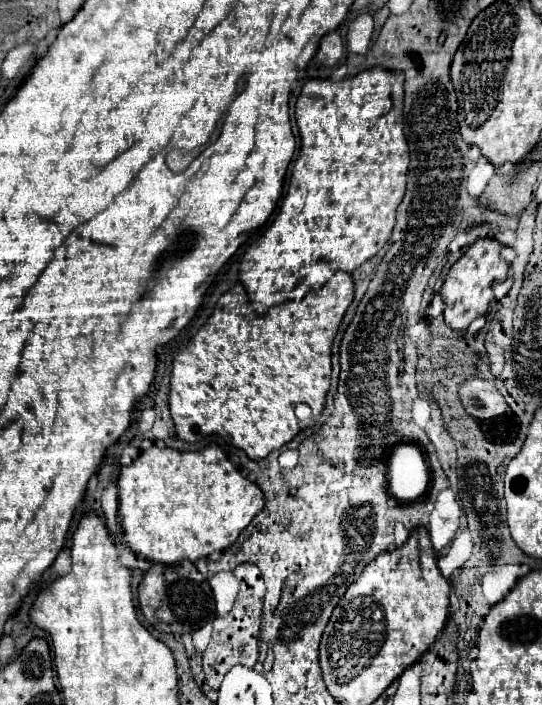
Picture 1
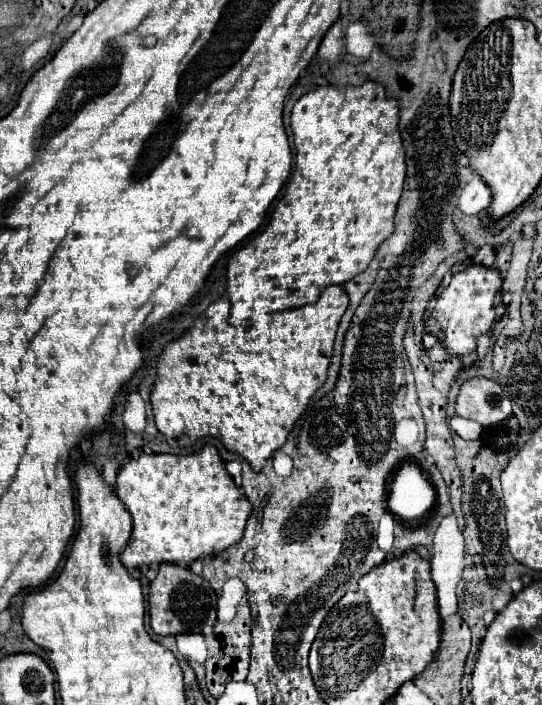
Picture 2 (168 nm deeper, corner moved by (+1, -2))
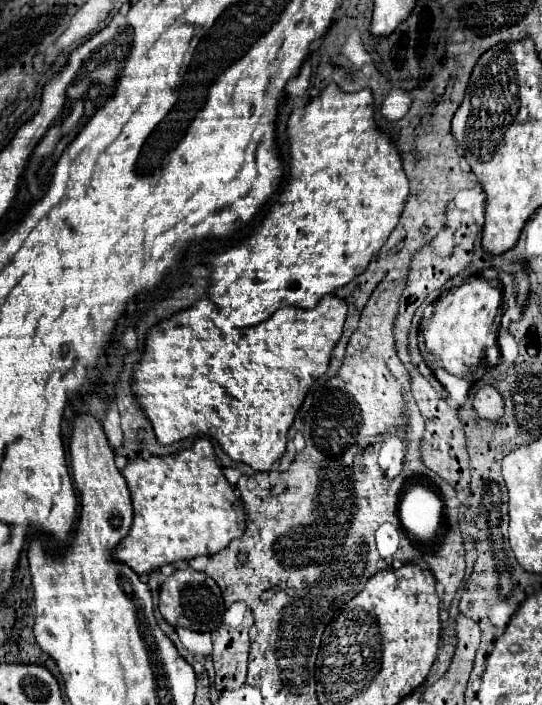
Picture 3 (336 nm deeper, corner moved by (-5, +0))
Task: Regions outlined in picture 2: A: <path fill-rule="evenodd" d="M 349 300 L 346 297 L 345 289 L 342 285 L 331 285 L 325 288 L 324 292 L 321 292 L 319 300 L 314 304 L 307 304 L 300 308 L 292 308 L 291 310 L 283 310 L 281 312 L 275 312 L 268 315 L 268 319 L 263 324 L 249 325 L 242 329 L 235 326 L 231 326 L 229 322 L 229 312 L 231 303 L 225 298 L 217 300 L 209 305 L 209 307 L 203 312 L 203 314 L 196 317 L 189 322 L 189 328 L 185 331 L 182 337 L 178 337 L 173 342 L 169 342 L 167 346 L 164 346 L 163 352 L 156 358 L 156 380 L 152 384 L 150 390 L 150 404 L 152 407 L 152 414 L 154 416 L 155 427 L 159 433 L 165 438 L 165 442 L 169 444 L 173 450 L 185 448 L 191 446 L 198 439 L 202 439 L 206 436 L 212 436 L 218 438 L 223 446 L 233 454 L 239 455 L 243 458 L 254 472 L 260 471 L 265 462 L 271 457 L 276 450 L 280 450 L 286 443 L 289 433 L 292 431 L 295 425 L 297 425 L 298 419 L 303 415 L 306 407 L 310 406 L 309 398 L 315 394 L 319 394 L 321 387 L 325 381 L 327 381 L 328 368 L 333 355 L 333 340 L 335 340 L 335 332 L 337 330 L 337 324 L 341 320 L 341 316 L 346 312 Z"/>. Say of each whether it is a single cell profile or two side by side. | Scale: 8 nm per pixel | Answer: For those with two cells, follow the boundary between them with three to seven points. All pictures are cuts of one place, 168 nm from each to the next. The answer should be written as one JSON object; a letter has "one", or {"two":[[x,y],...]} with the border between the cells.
{"A":"one"}

